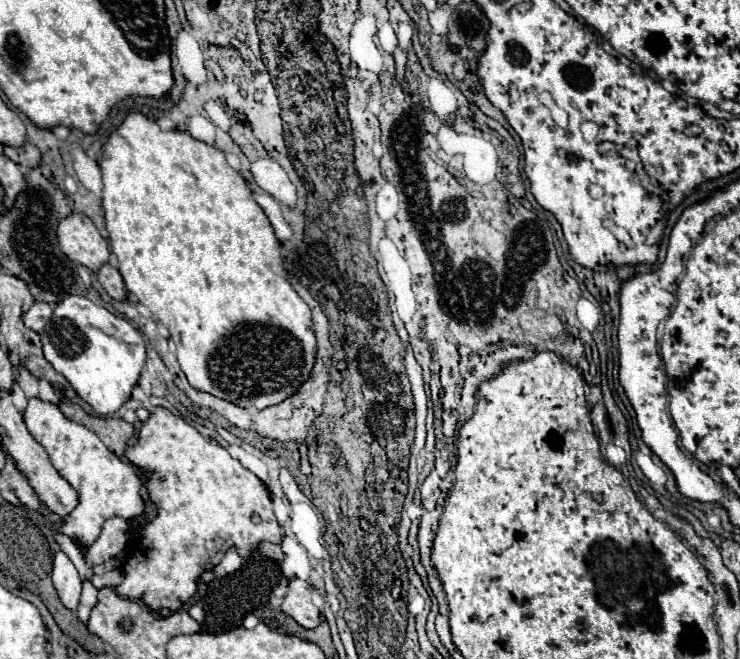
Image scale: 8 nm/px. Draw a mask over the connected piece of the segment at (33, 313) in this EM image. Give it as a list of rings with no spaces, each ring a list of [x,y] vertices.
[[[34,302],[34,306],[24,314],[24,324],[36,332],[44,328],[48,318],[52,316],[52,308],[46,302]]]

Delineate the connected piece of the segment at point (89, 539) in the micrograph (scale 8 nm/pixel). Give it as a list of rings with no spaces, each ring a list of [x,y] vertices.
[[[38,398],[29,399],[23,419],[34,440],[48,452],[48,458],[56,472],[78,492],[76,508],[60,520],[62,534],[70,536],[80,546],[90,546],[100,536],[102,524],[108,518],[120,516],[124,520],[130,520],[144,512],[144,500],[140,496],[144,478],[140,476],[136,466],[114,456],[94,432],[76,422],[70,422],[58,405]]]

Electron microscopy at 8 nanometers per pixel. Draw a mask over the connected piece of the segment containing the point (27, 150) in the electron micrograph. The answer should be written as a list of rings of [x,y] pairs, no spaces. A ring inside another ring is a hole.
[[[28,142],[22,148],[10,148],[10,146],[6,146],[4,154],[12,162],[16,162],[16,164],[20,164],[24,168],[36,168],[40,164],[40,160],[42,160],[40,150],[36,146],[32,146],[32,144],[28,144]]]

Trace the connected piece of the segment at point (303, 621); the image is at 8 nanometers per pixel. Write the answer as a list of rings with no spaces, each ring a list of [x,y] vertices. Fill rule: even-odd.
[[[292,578],[288,582],[288,594],[282,604],[282,612],[294,618],[304,628],[316,628],[322,622],[322,612],[318,610],[318,606],[314,606],[312,592],[314,588],[308,582]]]

